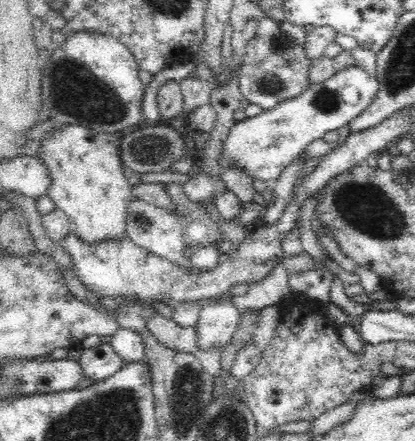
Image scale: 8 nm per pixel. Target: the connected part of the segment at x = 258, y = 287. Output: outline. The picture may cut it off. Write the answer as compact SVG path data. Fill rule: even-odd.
M277 264L275 268L269 270L269 274L263 280L249 284L247 294L230 295L228 300L240 310L244 308L261 310L279 304L293 294L288 284L288 276L287 270Z

